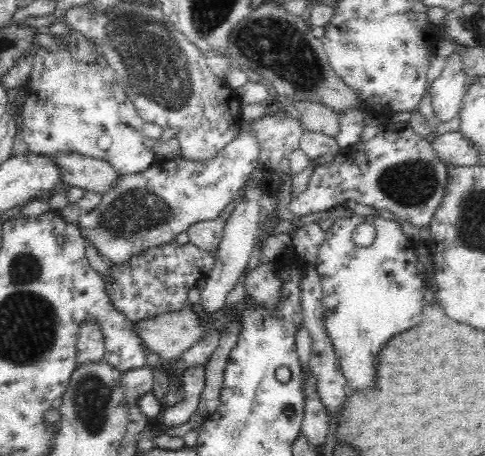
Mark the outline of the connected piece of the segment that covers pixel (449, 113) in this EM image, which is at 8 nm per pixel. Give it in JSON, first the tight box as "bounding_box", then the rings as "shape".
{"bounding_box":[427,55,467,123],"shape":[[[462,55],[448,56],[446,66],[428,88],[427,105],[430,118],[435,123],[446,123],[455,118],[467,90],[466,73],[462,64]]]}

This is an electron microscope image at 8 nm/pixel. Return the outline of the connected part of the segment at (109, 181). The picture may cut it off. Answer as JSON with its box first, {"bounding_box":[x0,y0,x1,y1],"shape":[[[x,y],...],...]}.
{"bounding_box":[48,153,120,195],"shape":[[[57,153],[48,156],[56,162],[65,185],[106,195],[120,178],[115,168],[106,161],[81,156],[78,153]]]}

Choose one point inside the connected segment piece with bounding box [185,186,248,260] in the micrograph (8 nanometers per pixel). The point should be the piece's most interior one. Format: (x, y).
(205, 235)

